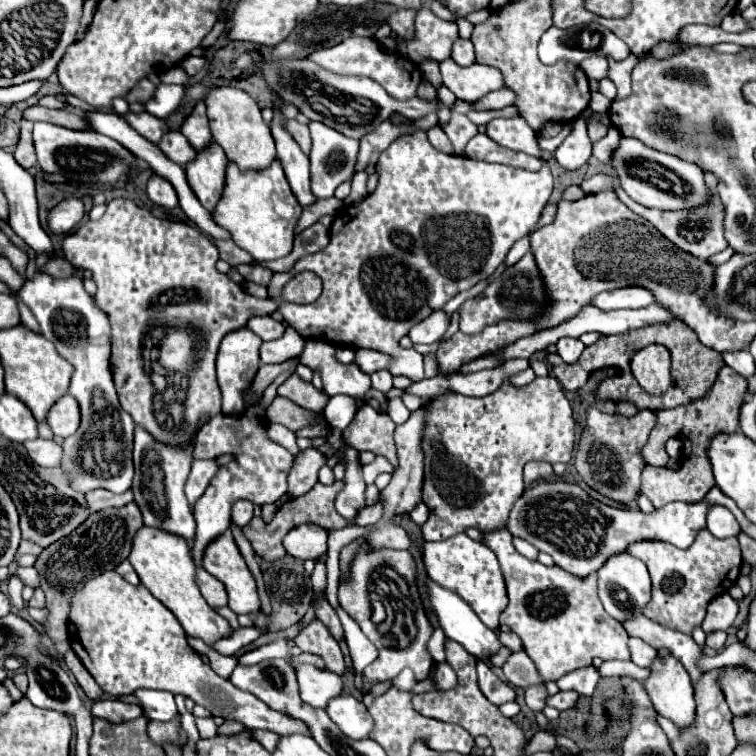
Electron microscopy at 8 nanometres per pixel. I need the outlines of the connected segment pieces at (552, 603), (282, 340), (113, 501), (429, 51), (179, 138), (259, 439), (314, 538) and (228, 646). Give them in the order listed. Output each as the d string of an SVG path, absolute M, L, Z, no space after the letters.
M506 530L484 534L484 544L496 552L504 580L506 580L506 588L508 588L510 602L506 610L500 614L500 624L510 626L510 630L522 638L526 654L534 660L538 672L542 674L546 682L556 680L556 676L568 674L576 668L590 666L592 658L602 658L602 660L628 660L630 658L628 632L620 622L606 613L598 597L598 586L596 586L598 572L592 572L586 578L578 578L566 572L564 568L544 566L536 560L528 560L514 550L512 534Z
M286 326L284 334L276 340L262 342L260 346L260 360L264 364L280 364L292 356L300 356L308 338L304 338L296 328Z
M96 488L94 492L86 494L86 500L88 500L88 508L92 508L92 512L98 512L98 510L106 510L106 508L120 508L120 506L132 502L134 495L131 489L126 490L124 494L114 494L110 490Z
M422 8L416 16L416 38L406 40L400 48L400 54L410 56L412 62L420 64L422 56L432 60L446 60L450 58L452 44L458 40L458 26L456 22L440 20L428 8Z
M168 132L168 136L160 140L160 150L180 166L186 166L196 156L196 150L180 132Z
M216 416L196 436L194 459L216 459L224 454L236 454L236 460L222 466L216 478L210 482L206 492L198 498L192 512L198 524L196 540L192 548L194 564L200 568L204 550L210 542L214 542L220 534L230 528L230 512L236 500L264 500L264 504L276 502L286 494L286 474L292 466L294 456L280 444L272 442L264 432L266 420L248 420L246 416L238 416L238 420L228 420L228 416Z
M300 524L284 538L284 548L290 556L300 560L318 560L326 554L328 530L316 524Z
M250 626L250 628L240 628L240 630L234 630L228 638L222 638L220 642L216 642L216 650L220 654L234 654L238 652L242 646L254 642L258 636L262 636L262 628L258 626Z

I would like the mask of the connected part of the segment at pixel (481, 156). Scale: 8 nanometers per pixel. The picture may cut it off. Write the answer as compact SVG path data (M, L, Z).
M476 134L464 148L464 154L474 160L486 160L486 162L502 162L502 164L520 164L522 168L532 168L538 170L544 166L544 160L524 154L524 152L514 152L510 148L504 148L490 140L486 134Z

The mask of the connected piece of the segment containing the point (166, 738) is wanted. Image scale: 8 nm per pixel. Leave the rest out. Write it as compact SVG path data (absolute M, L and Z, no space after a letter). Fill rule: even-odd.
M180 714L176 718L172 718L170 722L158 722L158 720L148 722L148 738L158 746L164 746L166 742L182 746L182 740L180 740Z

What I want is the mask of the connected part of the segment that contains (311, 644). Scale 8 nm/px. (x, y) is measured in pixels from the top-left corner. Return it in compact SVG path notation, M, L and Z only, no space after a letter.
M314 620L312 624L308 624L294 638L294 644L302 652L318 654L326 662L326 670L330 670L330 672L334 672L338 676L342 676L346 672L342 650L336 644L336 640L332 640L332 634L328 632L328 628L324 628L324 624L320 624L320 620Z

